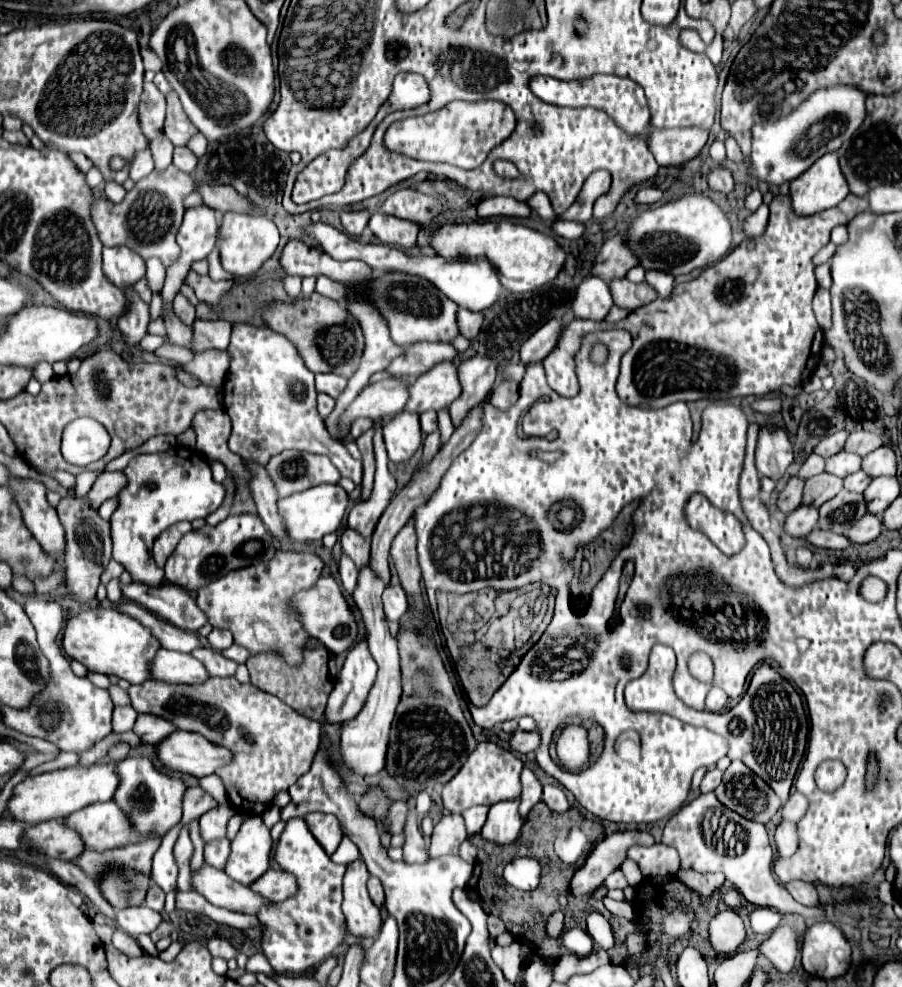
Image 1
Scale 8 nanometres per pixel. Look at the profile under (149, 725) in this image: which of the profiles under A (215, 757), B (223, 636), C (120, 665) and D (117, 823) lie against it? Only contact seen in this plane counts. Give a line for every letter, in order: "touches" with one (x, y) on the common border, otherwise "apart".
A: touches (167, 735)
B: apart
C: apart
D: apart

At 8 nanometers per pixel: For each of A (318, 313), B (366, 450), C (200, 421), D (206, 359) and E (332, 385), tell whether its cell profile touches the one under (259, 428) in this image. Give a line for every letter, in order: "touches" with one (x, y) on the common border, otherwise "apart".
A: touches (293, 344)
B: touches (361, 473)
C: touches (230, 434)
D: touches (228, 367)
E: touches (315, 383)

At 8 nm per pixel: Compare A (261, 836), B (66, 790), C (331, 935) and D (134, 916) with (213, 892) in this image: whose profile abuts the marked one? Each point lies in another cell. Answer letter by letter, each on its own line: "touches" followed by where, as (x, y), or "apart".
A: touches (235, 879)
B: apart
C: touches (263, 907)
D: apart

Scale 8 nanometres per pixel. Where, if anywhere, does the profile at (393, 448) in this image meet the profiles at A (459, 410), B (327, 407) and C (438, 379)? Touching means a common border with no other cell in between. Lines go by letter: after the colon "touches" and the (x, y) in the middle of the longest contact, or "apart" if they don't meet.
A: apart
B: apart
C: touches (412, 412)

